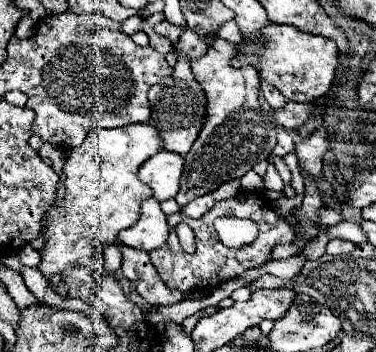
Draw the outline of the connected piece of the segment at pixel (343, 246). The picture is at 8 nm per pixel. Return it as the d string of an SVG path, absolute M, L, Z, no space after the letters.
M330 240L328 246L326 246L326 252L332 254L332 256L340 256L340 254L346 254L346 252L352 252L356 248L356 244L348 242L348 240Z

